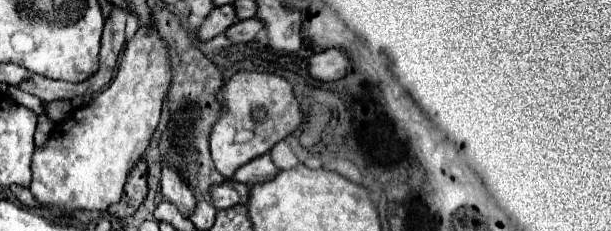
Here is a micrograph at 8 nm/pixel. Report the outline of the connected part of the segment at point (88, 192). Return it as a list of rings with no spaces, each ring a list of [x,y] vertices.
[[[142,25],[136,35],[126,43],[124,57],[120,59],[118,73],[114,81],[104,89],[94,101],[90,101],[80,111],[68,115],[66,121],[56,123],[46,147],[34,151],[32,157],[32,183],[30,191],[40,203],[54,205],[54,215],[70,215],[72,209],[108,209],[122,195],[122,185],[126,183],[128,171],[144,155],[148,141],[160,121],[160,109],[168,89],[172,87],[174,65],[170,59],[170,45],[160,37],[154,25]]]

